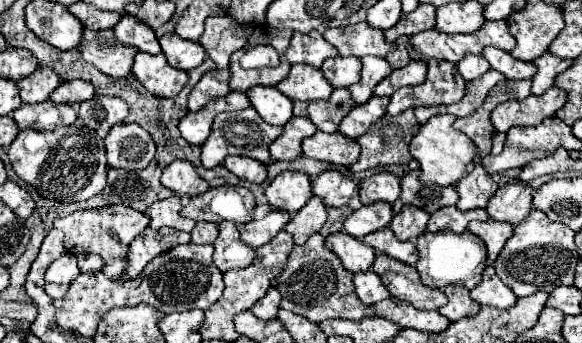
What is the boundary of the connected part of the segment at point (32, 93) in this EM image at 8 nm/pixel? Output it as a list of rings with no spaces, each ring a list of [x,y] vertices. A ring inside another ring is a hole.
[[[36,68],[30,76],[18,82],[20,98],[28,104],[38,104],[50,98],[50,94],[60,86],[60,76],[50,68]]]

